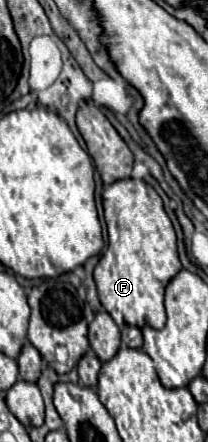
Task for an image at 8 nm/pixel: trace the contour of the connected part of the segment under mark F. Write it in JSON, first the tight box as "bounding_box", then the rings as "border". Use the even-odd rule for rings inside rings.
{"bounding_box":[93,177,181,329],"border":[[[129,177],[105,187],[103,209],[109,245],[93,271],[101,305],[119,327],[129,323],[161,329],[165,325],[163,293],[167,283],[181,269],[175,229],[163,209],[163,201],[143,179]]]}

